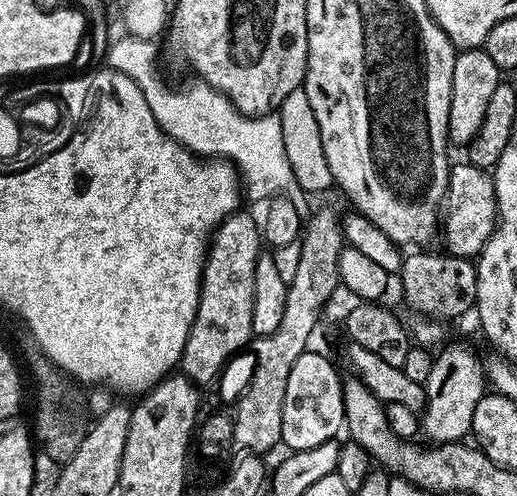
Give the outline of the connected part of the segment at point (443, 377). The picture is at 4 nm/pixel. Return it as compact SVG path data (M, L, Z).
M450 346L443 350L433 357L430 376L423 382L426 401L422 411L422 434L432 444L467 439L474 420L474 408L478 408L478 400L482 400L486 393L482 358L464 346Z

